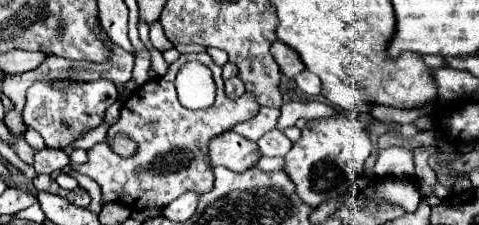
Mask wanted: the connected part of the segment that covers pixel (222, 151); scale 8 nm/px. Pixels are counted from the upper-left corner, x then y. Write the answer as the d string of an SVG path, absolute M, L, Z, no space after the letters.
M224 132L210 142L210 164L226 166L232 172L246 172L260 160L256 142L246 140L236 132Z

